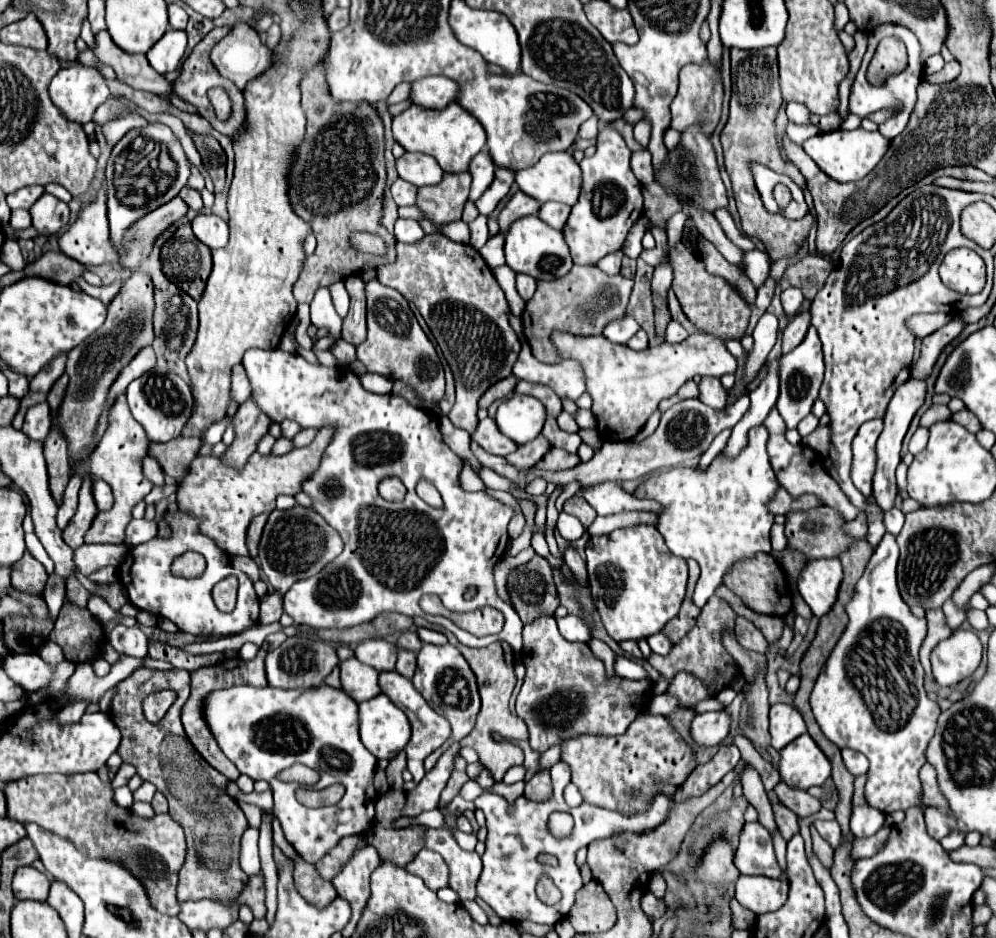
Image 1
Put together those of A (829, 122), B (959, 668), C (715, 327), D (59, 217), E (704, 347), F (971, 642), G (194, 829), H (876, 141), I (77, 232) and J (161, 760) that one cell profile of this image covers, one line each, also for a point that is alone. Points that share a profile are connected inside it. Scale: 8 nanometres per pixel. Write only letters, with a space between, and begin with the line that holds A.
A
B F
C
D
E
G J
H
I

